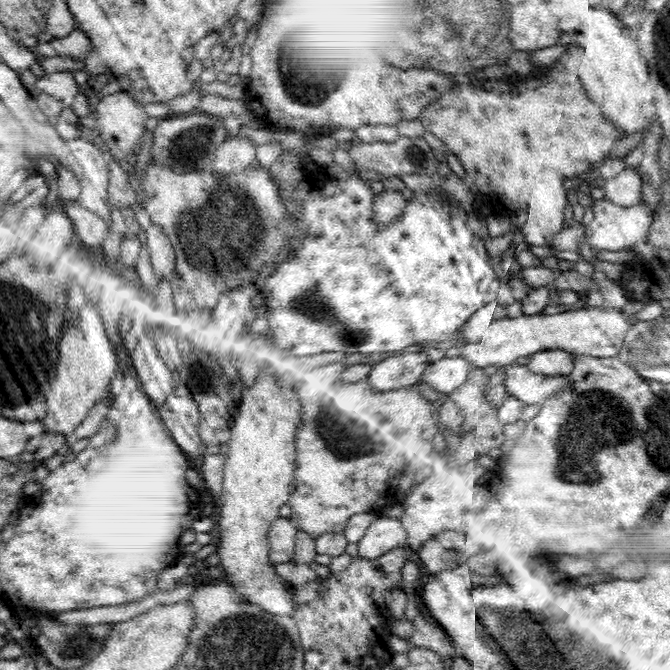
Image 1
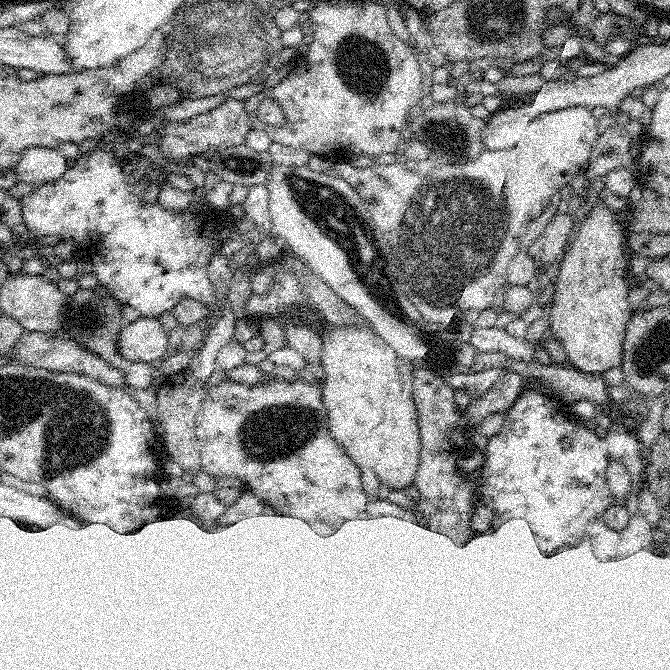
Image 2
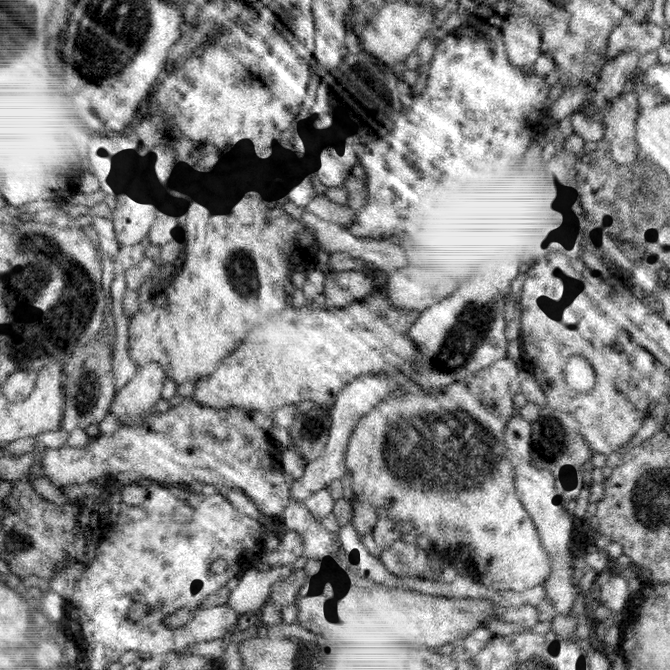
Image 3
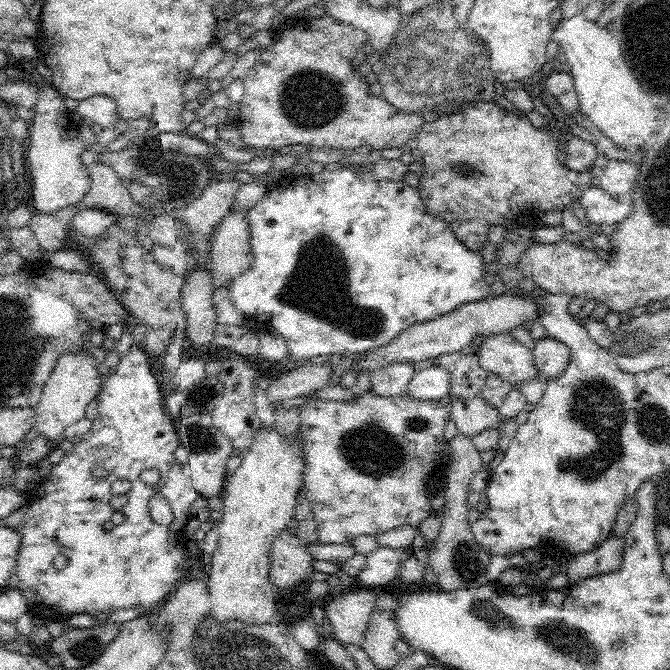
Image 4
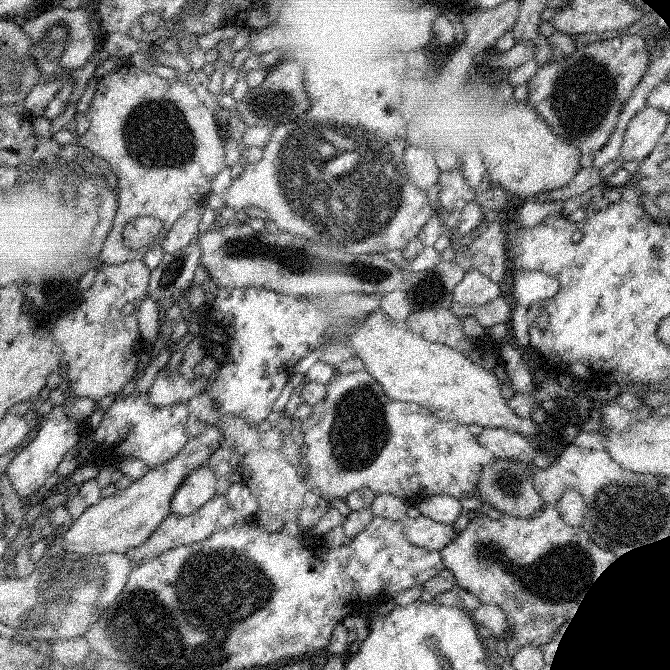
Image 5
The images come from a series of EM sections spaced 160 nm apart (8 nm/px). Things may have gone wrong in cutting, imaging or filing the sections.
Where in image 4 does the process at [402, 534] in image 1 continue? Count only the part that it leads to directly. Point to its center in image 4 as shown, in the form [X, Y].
[382, 566]

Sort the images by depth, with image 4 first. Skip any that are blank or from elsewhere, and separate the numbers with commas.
4, 1, 5, 2, 3

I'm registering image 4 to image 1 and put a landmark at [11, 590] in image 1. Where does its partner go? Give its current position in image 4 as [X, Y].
[26, 582]

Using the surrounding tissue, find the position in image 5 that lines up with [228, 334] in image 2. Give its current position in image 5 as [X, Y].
[256, 402]

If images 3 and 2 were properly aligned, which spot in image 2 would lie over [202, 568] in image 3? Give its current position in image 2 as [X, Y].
[570, 454]

